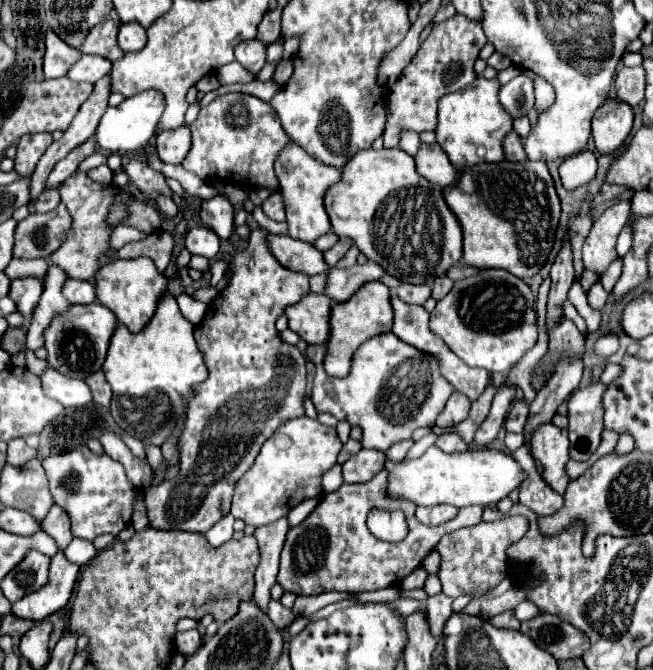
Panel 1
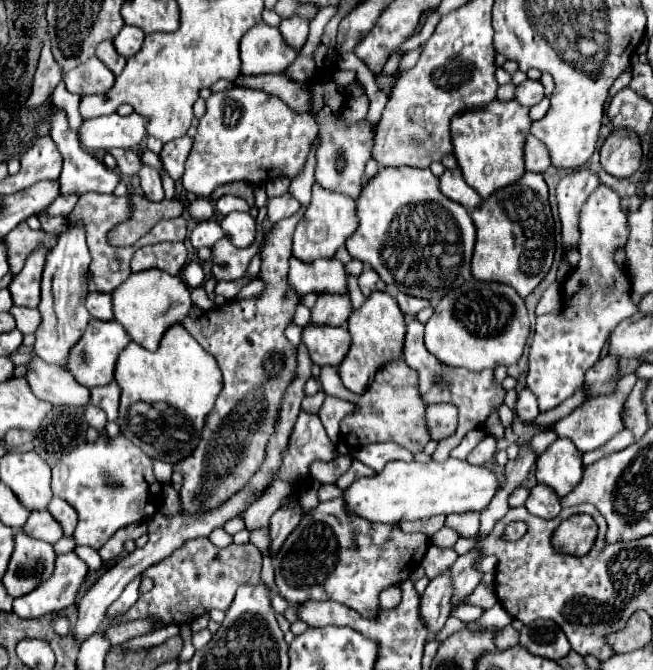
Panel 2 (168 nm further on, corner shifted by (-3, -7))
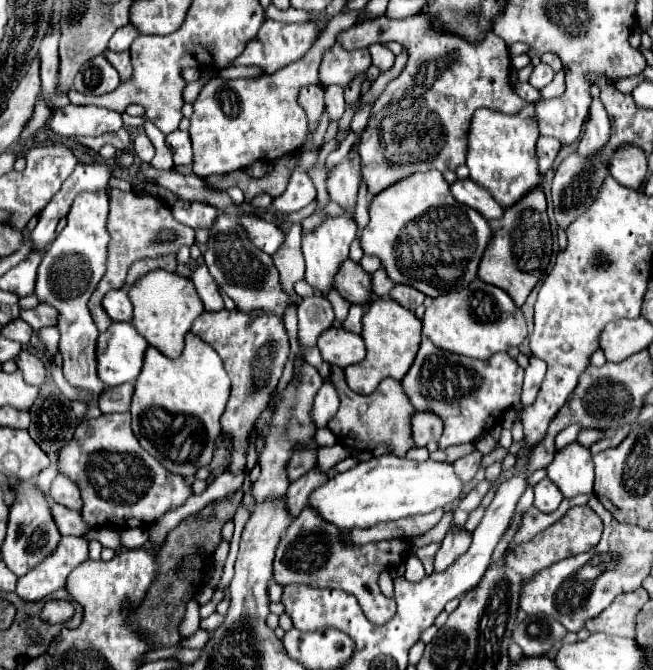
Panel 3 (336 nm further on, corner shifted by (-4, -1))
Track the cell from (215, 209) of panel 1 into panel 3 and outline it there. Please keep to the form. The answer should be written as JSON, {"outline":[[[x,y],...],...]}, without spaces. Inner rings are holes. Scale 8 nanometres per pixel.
{"outline":[[[250,215],[240,217],[240,223],[246,229],[250,241],[258,249],[262,249],[264,253],[270,253],[272,255],[272,253],[278,251],[278,247],[282,247],[284,237],[286,237],[286,231],[278,229],[276,225],[272,225],[268,221],[260,221],[258,217],[250,217]]]}

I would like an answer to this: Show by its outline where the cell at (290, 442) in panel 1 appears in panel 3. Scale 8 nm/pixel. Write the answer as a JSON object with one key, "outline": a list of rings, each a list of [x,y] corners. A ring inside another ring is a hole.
{"outline":[[[326,379],[324,385],[320,387],[316,399],[314,399],[314,409],[312,409],[312,417],[316,427],[326,427],[328,421],[334,417],[334,413],[340,407],[340,397],[338,391],[334,389],[332,381]]]}

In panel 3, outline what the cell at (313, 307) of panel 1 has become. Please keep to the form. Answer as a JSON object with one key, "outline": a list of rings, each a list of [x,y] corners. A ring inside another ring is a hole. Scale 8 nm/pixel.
{"outline":[[[330,327],[318,337],[318,349],[324,361],[328,361],[330,365],[338,365],[342,369],[348,365],[356,365],[366,357],[362,337],[336,327]]]}

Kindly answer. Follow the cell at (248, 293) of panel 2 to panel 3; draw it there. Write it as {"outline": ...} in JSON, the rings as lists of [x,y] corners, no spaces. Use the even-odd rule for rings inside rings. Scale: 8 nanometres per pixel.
{"outline":[[[344,261],[340,273],[336,275],[336,291],[350,303],[370,307],[372,303],[372,275],[362,269],[360,263]]]}

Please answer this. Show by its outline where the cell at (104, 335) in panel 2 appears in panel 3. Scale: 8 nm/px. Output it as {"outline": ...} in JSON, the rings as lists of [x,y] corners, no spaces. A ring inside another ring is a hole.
{"outline":[[[112,323],[108,331],[98,337],[98,377],[108,387],[134,383],[142,371],[146,349],[148,341],[132,323]]]}

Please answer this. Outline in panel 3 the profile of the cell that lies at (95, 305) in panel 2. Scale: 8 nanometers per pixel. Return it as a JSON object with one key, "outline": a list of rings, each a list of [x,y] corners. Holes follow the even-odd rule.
{"outline":[[[114,289],[106,293],[102,301],[106,313],[110,315],[112,321],[132,321],[132,301],[128,297],[128,289]]]}

